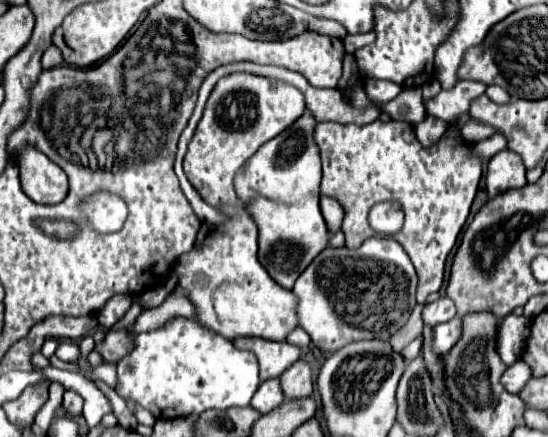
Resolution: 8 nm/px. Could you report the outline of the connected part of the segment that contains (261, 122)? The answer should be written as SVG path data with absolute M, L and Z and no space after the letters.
M231 73L217 81L211 91L203 117L183 159L183 171L189 183L211 207L243 207L233 193L233 177L241 165L269 139L277 137L305 111L305 97L293 85L251 73Z

